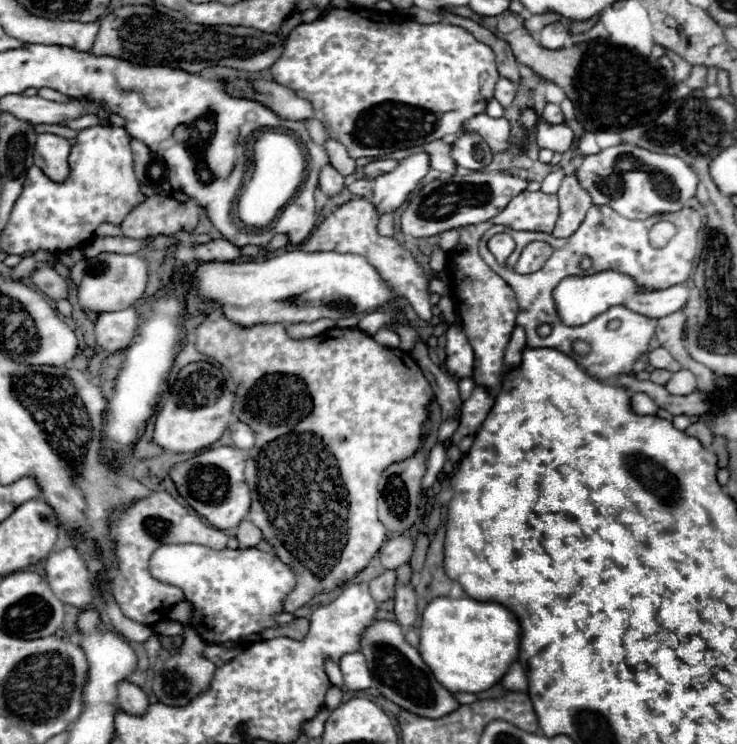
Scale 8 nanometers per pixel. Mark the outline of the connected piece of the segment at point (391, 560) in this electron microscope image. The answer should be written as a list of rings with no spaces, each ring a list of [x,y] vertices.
[[[392,537],[392,539],[388,539],[378,551],[382,567],[384,569],[396,569],[398,565],[410,561],[412,549],[414,549],[412,537]]]

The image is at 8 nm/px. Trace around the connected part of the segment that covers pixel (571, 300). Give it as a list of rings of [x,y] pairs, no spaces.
[[[604,271],[604,273],[596,273],[596,275],[586,275],[586,277],[566,277],[554,289],[554,303],[556,303],[556,309],[560,313],[560,319],[566,325],[584,325],[592,317],[608,311],[608,307],[614,307],[614,305],[626,305],[628,309],[632,309],[640,315],[660,319],[660,317],[666,317],[670,313],[680,311],[688,301],[688,293],[690,293],[690,289],[684,283],[662,289],[662,291],[644,293],[632,281],[632,277],[616,273],[616,271]]]

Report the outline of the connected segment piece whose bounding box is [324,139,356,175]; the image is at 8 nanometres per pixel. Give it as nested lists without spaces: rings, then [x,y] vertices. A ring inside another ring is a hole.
[[[328,139],[328,141],[324,143],[324,149],[326,149],[328,157],[330,157],[330,163],[334,165],[334,169],[336,169],[338,173],[342,173],[342,175],[354,173],[356,161],[354,161],[352,157],[348,157],[348,151],[344,149],[344,145],[340,145],[336,139]]]

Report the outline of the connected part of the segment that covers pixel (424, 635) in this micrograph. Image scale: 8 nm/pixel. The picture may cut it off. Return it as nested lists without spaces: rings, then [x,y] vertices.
[[[436,597],[422,613],[418,651],[432,669],[436,681],[450,693],[480,693],[490,689],[518,657],[518,643],[518,619],[504,605],[494,601]]]

